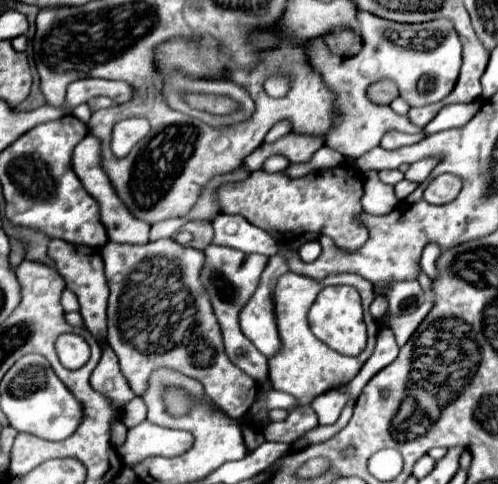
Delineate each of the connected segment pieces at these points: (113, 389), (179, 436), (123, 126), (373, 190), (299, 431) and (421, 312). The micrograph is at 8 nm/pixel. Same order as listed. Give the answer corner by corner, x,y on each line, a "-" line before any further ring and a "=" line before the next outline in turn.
103,349
103,357
99,365
91,373
91,385
95,391
107,395
113,401
113,405
119,409
125,407
125,403
135,397
125,375
121,373
119,361
113,349
=
143,421
127,431
127,441
117,451
125,465
135,465
149,455
181,455
191,445
193,437
189,433
=
127,119
115,125
111,149
117,157
125,157
131,147
149,133
149,121
147,119
=
375,171
365,173
365,191
361,197
363,211
371,215
386,215
391,213
397,205
397,197
391,185
385,185
377,179
=
305,406
289,411
287,419
271,423
263,435
267,441
279,441
291,445
293,441
297,441
301,435
305,435
315,427
317,427
317,415
310,406
=
425,301
415,313
411,313
411,315
401,315
401,317
395,317
387,327
395,333
395,337
399,339
399,343
405,343
411,335
413,335
413,331
419,327
419,323
427,317
427,313
431,311
431,305
433,305
433,301

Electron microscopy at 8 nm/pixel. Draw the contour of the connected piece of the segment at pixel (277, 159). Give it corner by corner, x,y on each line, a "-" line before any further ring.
273,155
273,157
269,157
269,159
265,161
263,169
265,169
267,173
277,173
277,171
283,171
287,165
289,165
289,161
287,161
285,157
281,157
281,155

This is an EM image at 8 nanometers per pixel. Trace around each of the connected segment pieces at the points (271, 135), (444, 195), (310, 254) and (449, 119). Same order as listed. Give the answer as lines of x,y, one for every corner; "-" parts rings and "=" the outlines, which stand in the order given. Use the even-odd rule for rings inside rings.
280,121
276,123
265,136
264,142
272,143
291,131
291,123
289,121
=
445,173
445,175
439,175
437,179
433,179
429,183
429,187
425,189
423,197
429,201
429,203
439,203
439,205
445,205
445,203
451,203
459,191
461,191
461,179
457,175
451,175
451,173
=
309,241
309,243
301,245
301,249
299,249
299,257
303,261
315,261
319,257
319,253
321,253
321,245
317,241
=
477,101
467,103
467,105
459,105
459,103
445,105
437,113
437,117
427,127
423,127
423,133
425,135
433,135
433,133
451,129
451,127
463,127
463,125
467,125
467,121
471,121
471,117
475,117
475,113
479,109
481,109
481,105

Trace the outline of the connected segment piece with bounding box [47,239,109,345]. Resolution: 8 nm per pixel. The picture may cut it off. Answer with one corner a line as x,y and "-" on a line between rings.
51,239
49,247
47,247
47,255
55,261
55,269
65,279
65,285
79,297
85,327
103,345
107,341
107,297
109,297
109,289
107,289
103,259
101,259
99,251
91,249
91,247
83,247
83,245
73,245
73,243
67,243
61,239

